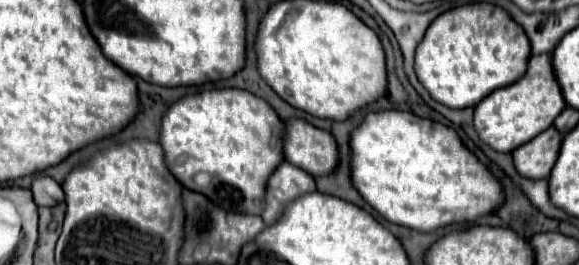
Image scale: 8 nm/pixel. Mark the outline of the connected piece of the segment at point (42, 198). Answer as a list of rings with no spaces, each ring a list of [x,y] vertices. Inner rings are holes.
[[[36,177],[32,183],[32,193],[34,193],[34,201],[40,207],[54,207],[64,201],[64,191],[60,183],[56,183],[50,177]]]

